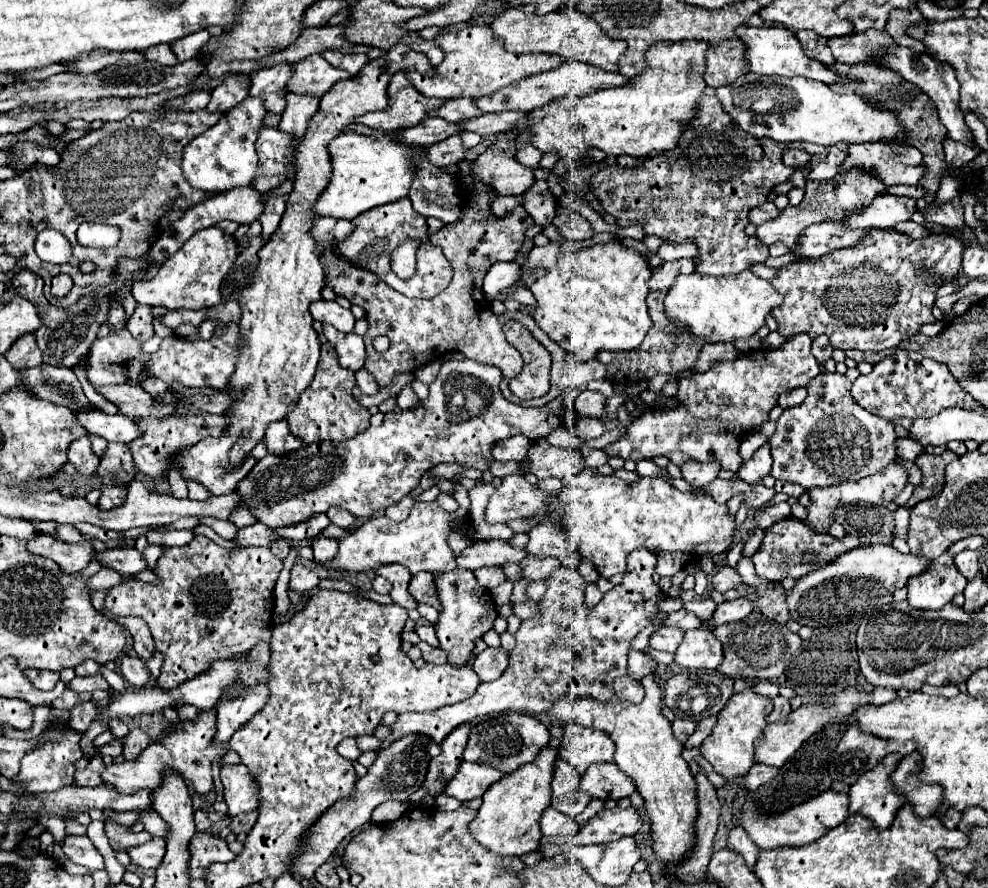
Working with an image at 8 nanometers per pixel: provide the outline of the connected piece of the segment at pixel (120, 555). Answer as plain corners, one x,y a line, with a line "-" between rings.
116,548
116,550
104,550
104,552
94,552
92,556
96,562
100,562
102,568
116,570
122,576
138,574
146,568
144,556
136,548

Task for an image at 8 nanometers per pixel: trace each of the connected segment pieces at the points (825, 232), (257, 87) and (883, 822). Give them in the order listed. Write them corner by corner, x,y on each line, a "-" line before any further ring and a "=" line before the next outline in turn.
818,222
816,226
808,226
802,232
798,240
800,244
796,248
788,248
786,244
772,244
770,256
796,254
802,258
818,258
826,252
856,244
856,240
860,240
860,236
864,234
866,232
840,232
840,228
836,228
836,224
832,222
=
276,64
250,74
250,96
262,98
264,108
274,114
284,112
286,98
280,92
286,92
286,82
290,78
292,64
=
888,754
884,756
884,760
880,760
880,764
876,764
872,770
868,770
864,776
856,780
856,784
848,792
850,794
850,814
862,814
862,816
866,814
870,820
874,820
876,828
880,830
890,828
898,808
904,806
904,794
898,794
890,780
890,774
896,770
900,758
902,754

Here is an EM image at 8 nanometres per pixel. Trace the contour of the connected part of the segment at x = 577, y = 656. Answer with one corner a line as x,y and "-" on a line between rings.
640,548
640,550
632,552
632,554
628,556
628,568
626,568
626,572
624,572
624,580
622,580
622,584
618,584
618,586
614,586
610,592
606,592
606,594
604,594
604,598
600,600
600,604
598,604
596,608
592,608
592,610
584,606
584,584
586,584
586,582
582,580
582,576
580,576
577,570
570,570
568,568
561,567
558,568
556,572
552,572
552,574
548,576
548,590
546,590
546,594
542,596
542,600
538,602
538,614
536,614
534,618
522,620
522,622
520,622
518,632
514,634
514,638
516,638
516,646
514,646
514,650
510,652
510,658
508,658
508,668
504,670
504,674
502,674
498,680
492,680
492,682
480,684
480,686
478,686
478,690
476,690
470,698
466,698
466,700
462,700
462,702
456,702
456,704
452,704
452,706
442,706
442,708
438,708
438,710
432,710
432,712
408,712
408,714
400,714
400,716
398,716
398,720
392,724
392,732
390,732
390,736
382,740
382,746
380,746
378,750
388,748
392,742
396,742
398,738
408,736
408,734
424,734
424,736
432,738
436,744
440,744
440,742
442,742
442,740
444,740
444,738
446,738
446,736
448,736
454,728
458,728
460,724
474,722
478,716
486,716
486,714
496,714
496,712
528,712
528,714
544,714
544,712
548,712
548,710
552,708
552,700
556,700
556,698
560,698
560,696
570,696
570,698
590,696
590,698
594,698
594,700
602,702
610,701
615,694
613,688
614,678
618,678
618,676
626,676
626,656
628,656
628,650
630,650
630,642
632,642
632,640
634,640
634,636
636,636
640,630
644,630
648,624
656,624
660,618
664,618
664,616
666,616
666,614
660,614
660,612
656,610
656,604
658,604
660,600
664,600
662,590
654,584
652,579
656,562
656,556
652,556
652,552
648,552
646,548

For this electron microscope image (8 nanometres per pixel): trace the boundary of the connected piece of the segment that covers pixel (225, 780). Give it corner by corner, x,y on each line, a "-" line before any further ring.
224,764
222,766
222,784
224,784
224,800
228,804
230,816
238,816
242,812
250,812
258,808
258,790
260,786
250,776
246,764

